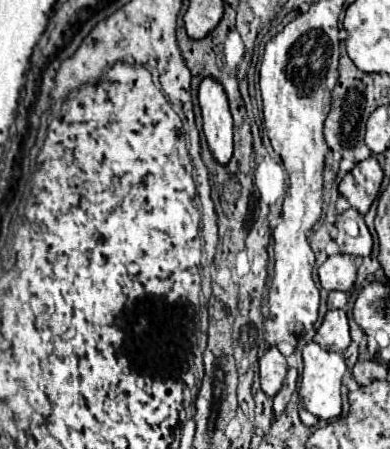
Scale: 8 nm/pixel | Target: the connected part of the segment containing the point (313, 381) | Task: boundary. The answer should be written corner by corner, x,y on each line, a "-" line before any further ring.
315,342
305,344
301,354
303,354
303,372
301,372
301,386
299,386
301,406
305,406
319,420
339,418
339,414
341,414
341,378
347,370
343,356
339,352
323,350

